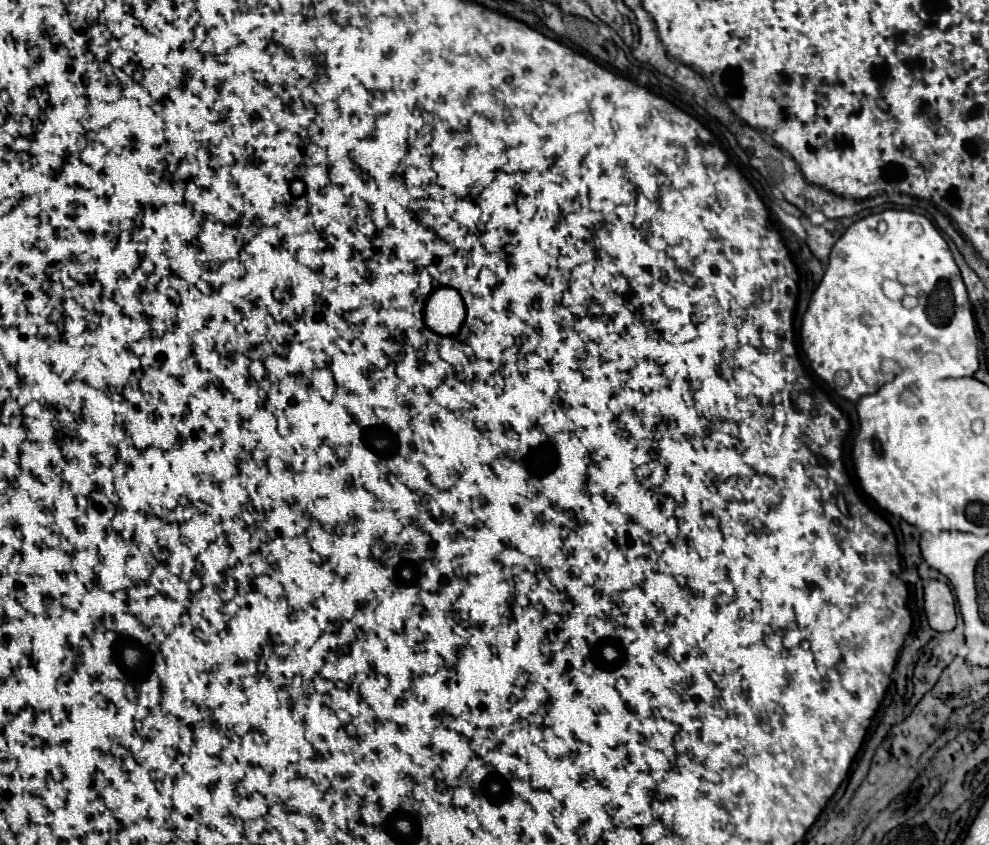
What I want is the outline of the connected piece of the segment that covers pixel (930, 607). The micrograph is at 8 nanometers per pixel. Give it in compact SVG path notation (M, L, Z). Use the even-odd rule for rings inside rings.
M929 580L923 590L923 608L929 620L929 626L937 632L949 632L957 624L955 600L945 582Z

